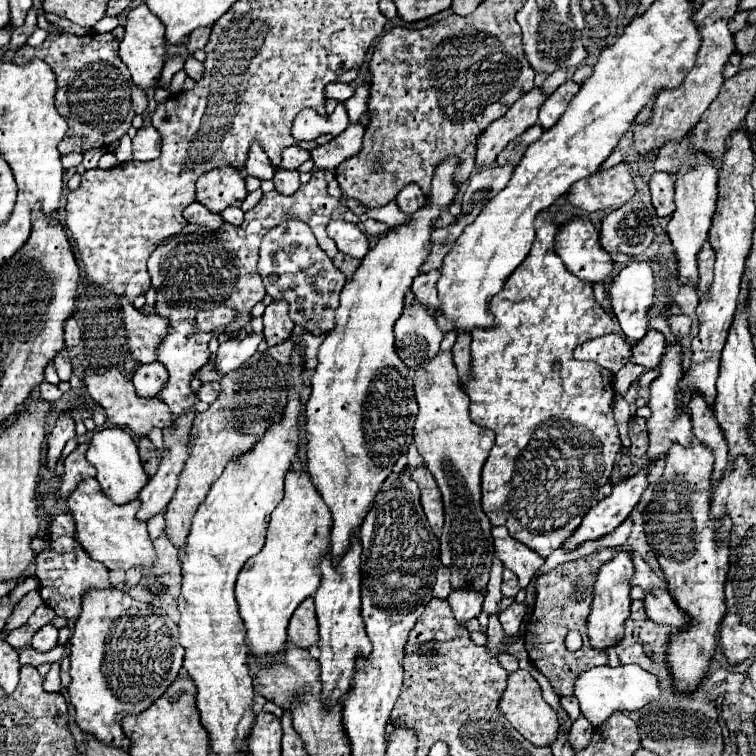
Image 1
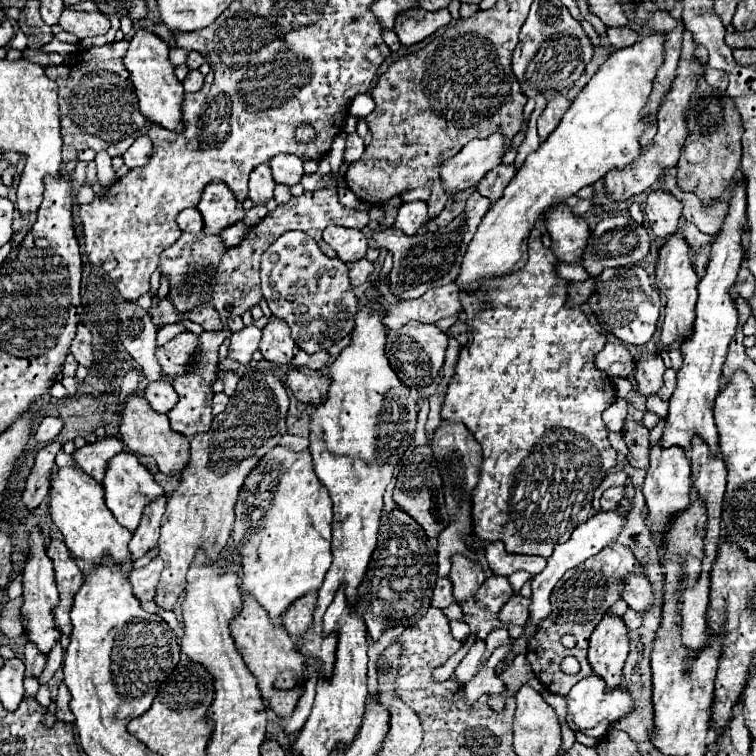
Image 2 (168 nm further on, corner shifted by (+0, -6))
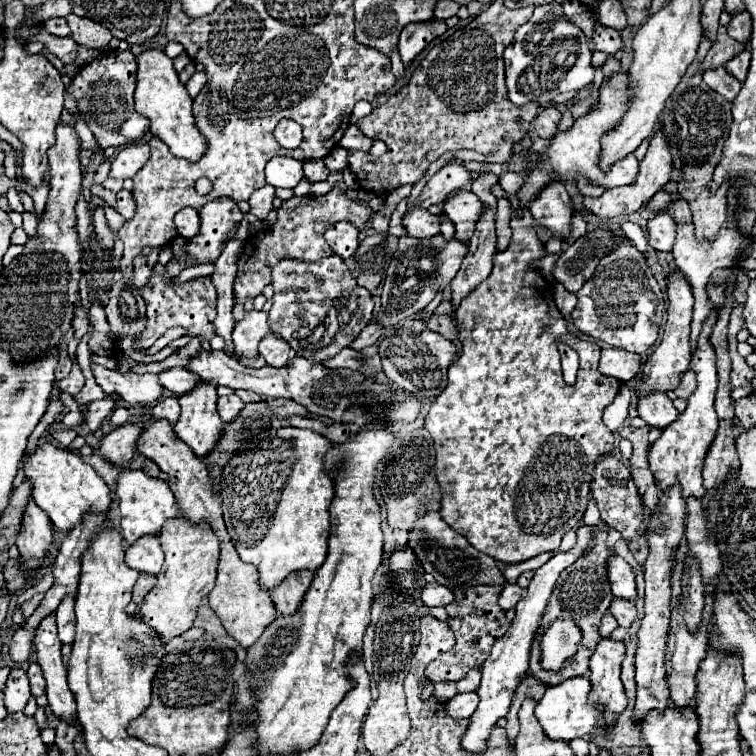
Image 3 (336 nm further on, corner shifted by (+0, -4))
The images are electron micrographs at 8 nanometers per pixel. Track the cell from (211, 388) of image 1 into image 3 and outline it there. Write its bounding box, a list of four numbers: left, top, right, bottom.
[218,396,246,422]

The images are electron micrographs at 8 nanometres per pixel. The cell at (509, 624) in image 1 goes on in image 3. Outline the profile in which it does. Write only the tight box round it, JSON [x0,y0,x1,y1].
[498,584,526,610]

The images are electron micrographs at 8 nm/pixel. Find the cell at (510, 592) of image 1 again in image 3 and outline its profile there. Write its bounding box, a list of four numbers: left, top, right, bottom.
[426,586,510,682]

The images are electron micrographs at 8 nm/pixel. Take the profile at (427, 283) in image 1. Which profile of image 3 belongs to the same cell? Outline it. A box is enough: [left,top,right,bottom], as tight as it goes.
[350,322,382,350]

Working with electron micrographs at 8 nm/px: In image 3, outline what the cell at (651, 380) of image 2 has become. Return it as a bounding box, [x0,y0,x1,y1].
[638,392,680,428]

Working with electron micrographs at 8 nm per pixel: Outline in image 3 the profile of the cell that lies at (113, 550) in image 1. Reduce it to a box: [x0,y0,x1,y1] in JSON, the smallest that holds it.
[22,442,112,532]

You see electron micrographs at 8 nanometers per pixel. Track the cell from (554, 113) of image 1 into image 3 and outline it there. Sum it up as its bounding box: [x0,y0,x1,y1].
[534,106,560,138]

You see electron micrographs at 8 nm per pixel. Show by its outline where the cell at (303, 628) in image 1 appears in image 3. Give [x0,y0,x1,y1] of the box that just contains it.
[270,572,314,616]

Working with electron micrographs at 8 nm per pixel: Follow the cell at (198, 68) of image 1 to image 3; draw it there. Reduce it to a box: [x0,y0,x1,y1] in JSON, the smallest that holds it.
[186,72,206,98]

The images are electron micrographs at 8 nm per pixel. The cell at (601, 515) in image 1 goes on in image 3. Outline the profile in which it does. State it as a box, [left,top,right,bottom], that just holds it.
[462,526,596,754]

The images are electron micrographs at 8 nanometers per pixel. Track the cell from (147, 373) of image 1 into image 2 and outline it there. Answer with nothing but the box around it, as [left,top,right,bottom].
[144,380,178,414]

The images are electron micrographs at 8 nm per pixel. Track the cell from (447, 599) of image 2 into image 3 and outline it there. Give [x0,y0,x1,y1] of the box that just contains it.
[422,582,454,606]

